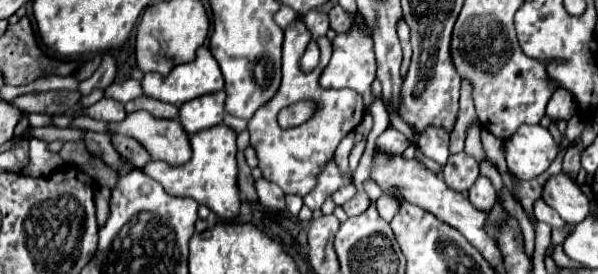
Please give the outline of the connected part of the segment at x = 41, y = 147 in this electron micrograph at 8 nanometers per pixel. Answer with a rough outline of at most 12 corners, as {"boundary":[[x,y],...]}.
{"boundary":[[29,141],[31,163],[25,175],[45,177],[63,161],[47,151],[47,143]]}

